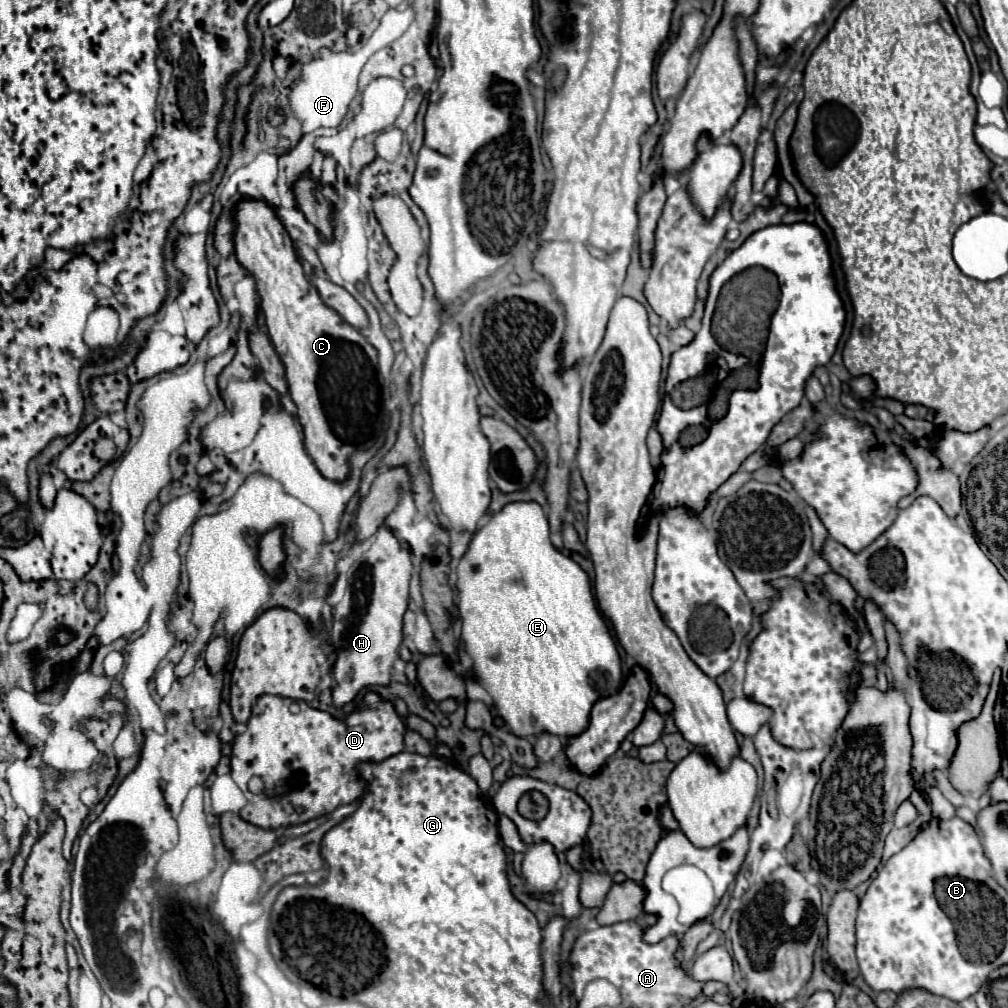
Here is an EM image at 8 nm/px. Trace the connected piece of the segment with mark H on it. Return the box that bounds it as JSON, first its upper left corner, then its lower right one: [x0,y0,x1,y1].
[331,526,413,708]

